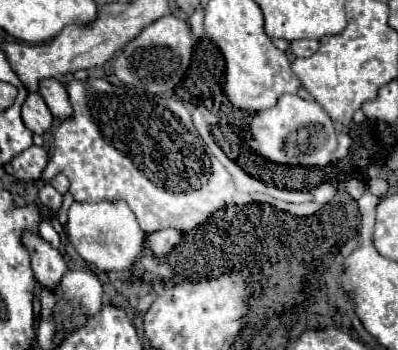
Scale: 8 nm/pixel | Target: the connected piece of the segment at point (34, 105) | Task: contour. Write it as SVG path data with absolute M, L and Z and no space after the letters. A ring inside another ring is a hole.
M29 94L27 100L23 102L23 108L21 108L21 116L23 116L23 122L25 126L35 132L35 134L43 134L51 128L53 124L53 116L47 108L47 104L43 102L43 98L39 94Z

